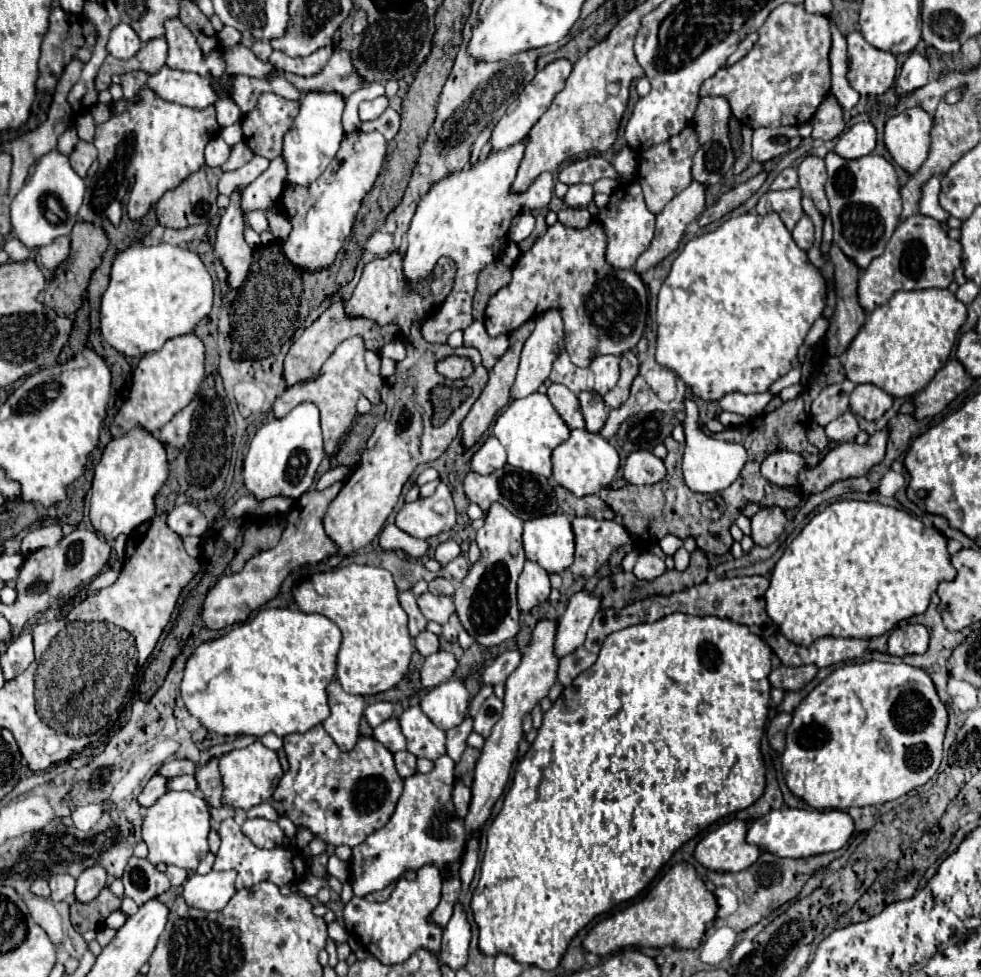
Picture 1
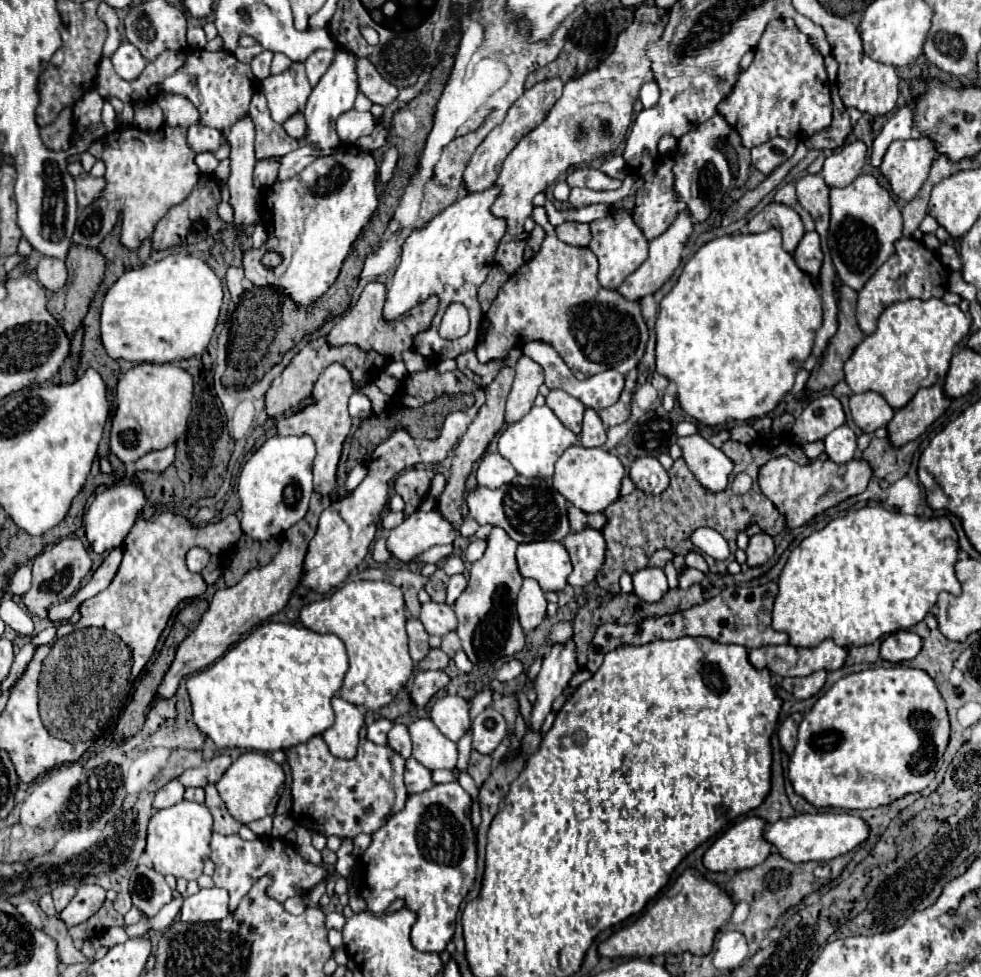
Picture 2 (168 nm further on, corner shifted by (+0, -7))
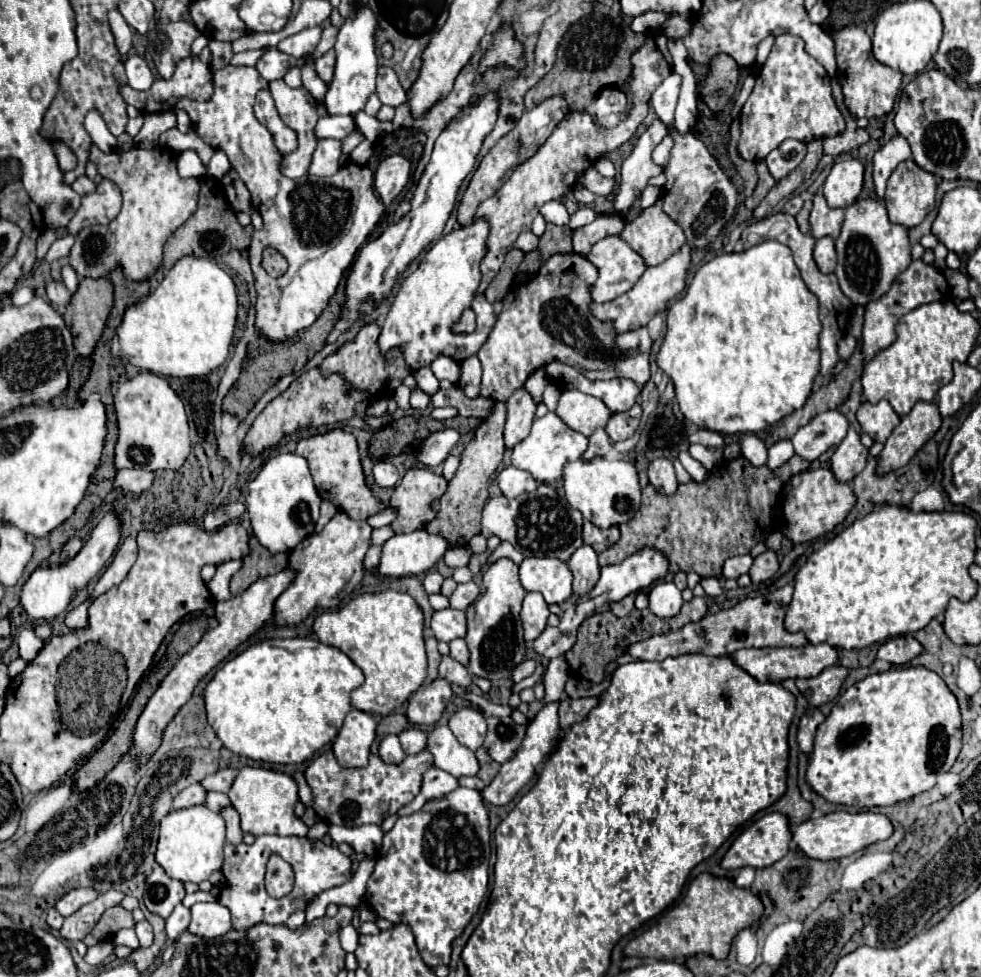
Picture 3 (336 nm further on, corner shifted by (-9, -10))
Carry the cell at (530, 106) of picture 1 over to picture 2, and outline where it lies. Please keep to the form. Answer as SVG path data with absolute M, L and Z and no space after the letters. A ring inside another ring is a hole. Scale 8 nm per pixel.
M552 77L552 79L546 79L546 81L540 81L536 83L534 87L526 89L524 95L510 107L504 123L500 123L498 127L494 127L488 137L480 143L480 147L476 149L476 153L472 155L472 161L468 163L466 171L464 171L464 181L468 185L468 191L482 191L490 185L494 185L494 181L498 179L500 175L500 169L502 169L502 163L504 159L508 157L508 153L516 147L516 143L526 135L530 133L534 127L538 127L548 111L554 107L554 103L560 99L562 95L562 87L564 87L564 81L558 79L558 77Z

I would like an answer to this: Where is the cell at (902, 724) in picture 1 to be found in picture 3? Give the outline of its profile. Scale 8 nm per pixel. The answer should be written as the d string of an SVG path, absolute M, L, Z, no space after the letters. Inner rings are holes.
M925 666L891 668L867 676L837 698L831 714L817 728L815 748L807 766L807 782L817 794L835 804L859 808L891 806L931 790L937 784L937 776L951 770L961 746L959 704L943 678Z

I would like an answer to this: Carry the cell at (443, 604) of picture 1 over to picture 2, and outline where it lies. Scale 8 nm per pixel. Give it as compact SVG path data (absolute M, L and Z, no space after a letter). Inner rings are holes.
M434 601L424 603L422 609L420 609L418 619L424 623L424 629L430 635L442 637L442 635L456 629L454 609L450 605L446 605L446 603L434 603Z

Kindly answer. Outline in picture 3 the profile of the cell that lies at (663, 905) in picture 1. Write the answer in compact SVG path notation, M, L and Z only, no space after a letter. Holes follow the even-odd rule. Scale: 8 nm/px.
M699 874L691 884L689 890L685 894L685 898L675 904L671 910L667 910L659 922L655 926L651 926L649 930L645 930L641 936L633 938L627 946L625 946L625 956L639 956L639 958L655 958L655 960L675 960L675 958L685 958L685 956L693 956L693 954L709 954L713 958L727 958L729 950L731 950L731 942L733 938L743 930L749 928L753 922L757 922L763 916L765 908L763 902L757 894L753 894L749 888L737 888L733 880L729 878L717 878L713 874Z

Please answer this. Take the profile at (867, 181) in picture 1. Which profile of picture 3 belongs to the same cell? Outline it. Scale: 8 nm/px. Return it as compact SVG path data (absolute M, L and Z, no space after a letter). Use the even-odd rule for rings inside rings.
M857 200L845 208L845 222L837 244L835 276L843 294L855 306L867 306L879 300L893 284L893 280L911 264L911 242L907 230L889 222L885 204L879 200Z

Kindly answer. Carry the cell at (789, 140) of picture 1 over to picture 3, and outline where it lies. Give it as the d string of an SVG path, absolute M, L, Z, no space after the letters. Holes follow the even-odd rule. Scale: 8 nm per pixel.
M785 140L779 148L769 152L765 164L769 166L771 176L775 180L781 180L789 172L793 172L803 158L805 158L805 144L799 140Z

